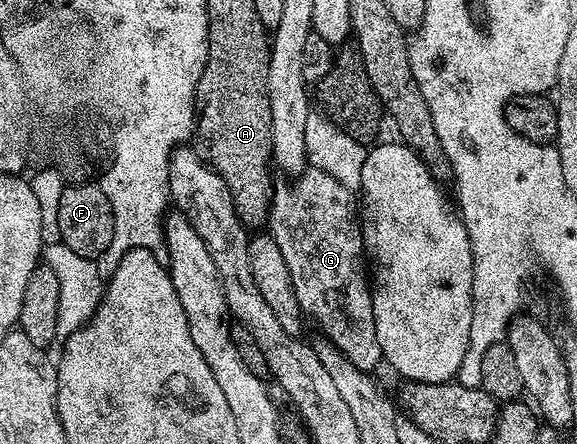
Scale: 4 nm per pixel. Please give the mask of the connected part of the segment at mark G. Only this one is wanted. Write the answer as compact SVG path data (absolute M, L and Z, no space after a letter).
M309 167L305 172L296 174L292 178L290 185L278 184L275 189L275 203L269 206L269 220L267 222L267 232L277 239L279 243L279 251L283 251L283 260L287 263L287 271L291 273L291 283L295 287L295 299L299 301L299 307L302 314L307 315L325 332L324 340L333 348L342 353L348 361L355 363L355 367L366 371L373 371L377 364L382 364L381 348L377 342L375 335L375 311L373 310L373 291L371 288L371 277L367 272L367 258L365 256L365 244L363 243L363 235L361 234L361 219L359 216L359 201L355 196L354 190L343 187L343 183L339 183L335 179L331 179L331 175L327 175L325 171Z

